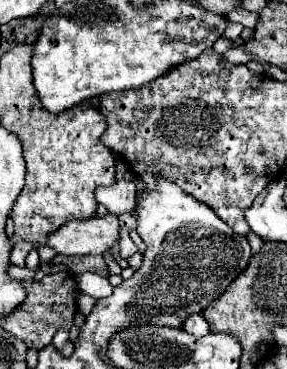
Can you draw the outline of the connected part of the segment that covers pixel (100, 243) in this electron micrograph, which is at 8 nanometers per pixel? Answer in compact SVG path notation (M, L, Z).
M115 214L89 220L73 220L49 236L47 246L65 256L105 254L119 242L119 220Z

